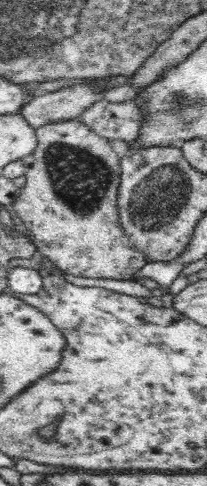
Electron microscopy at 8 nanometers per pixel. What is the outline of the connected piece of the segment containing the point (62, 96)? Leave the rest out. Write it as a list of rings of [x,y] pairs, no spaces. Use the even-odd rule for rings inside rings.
[[[112,76],[110,79],[102,79],[102,81],[94,80],[80,80],[72,81],[70,85],[63,87],[62,90],[56,92],[48,92],[42,97],[36,97],[34,101],[30,101],[24,109],[22,109],[22,115],[24,119],[28,121],[30,126],[36,128],[44,127],[44,125],[50,125],[50,123],[64,123],[66,120],[76,120],[80,118],[81,113],[92,107],[94,103],[100,103],[104,101],[105,92],[112,90],[114,87],[124,86],[128,83],[129,77],[126,76]]]

